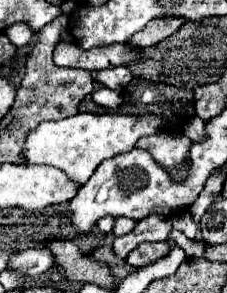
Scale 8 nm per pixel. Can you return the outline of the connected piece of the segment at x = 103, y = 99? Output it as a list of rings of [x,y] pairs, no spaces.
[[[100,86],[94,94],[92,94],[94,102],[106,108],[118,108],[122,104],[122,92],[120,90],[112,90],[106,86]]]

